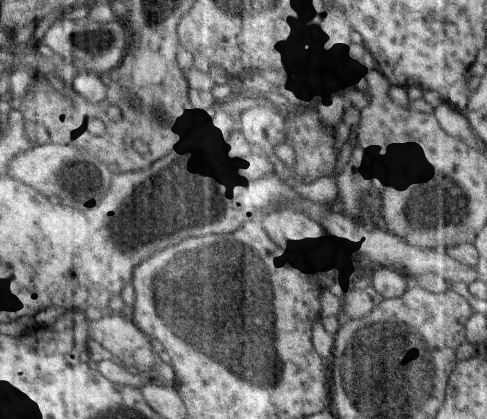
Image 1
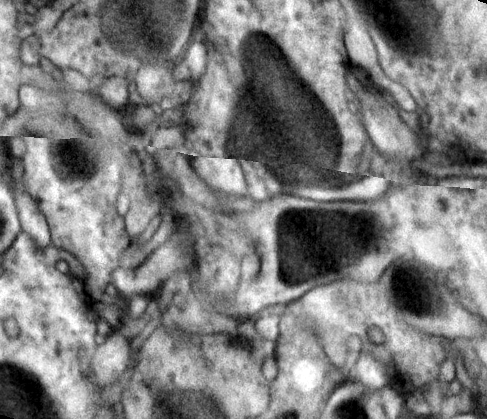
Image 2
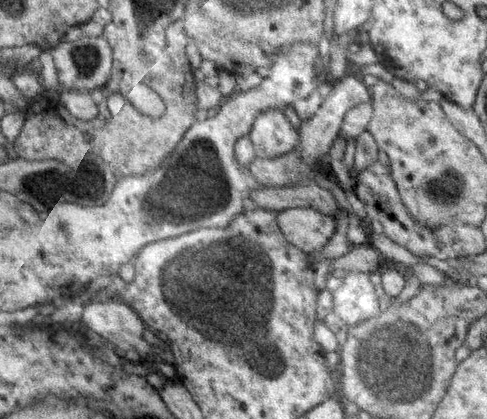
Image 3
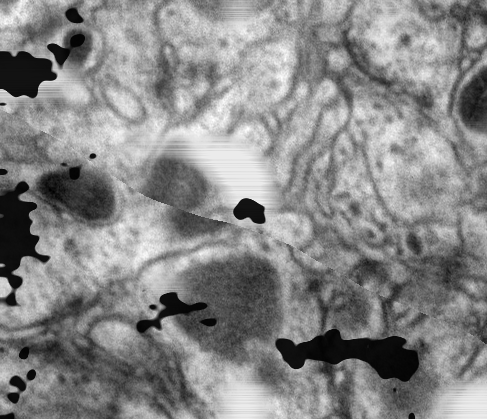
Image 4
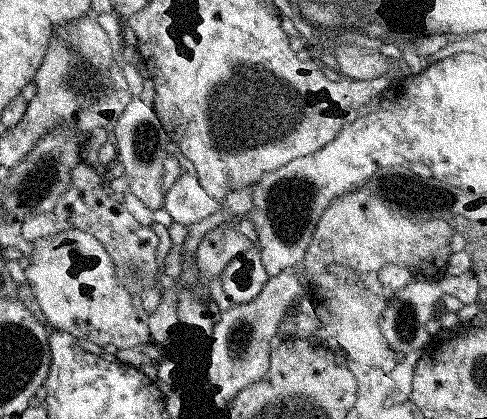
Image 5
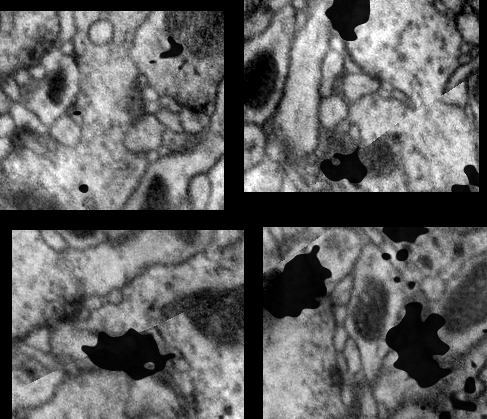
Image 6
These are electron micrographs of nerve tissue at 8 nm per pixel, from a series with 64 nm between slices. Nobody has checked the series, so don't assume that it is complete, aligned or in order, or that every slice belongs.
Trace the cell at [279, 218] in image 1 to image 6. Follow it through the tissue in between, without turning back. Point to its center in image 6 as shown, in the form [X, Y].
[332, 253]

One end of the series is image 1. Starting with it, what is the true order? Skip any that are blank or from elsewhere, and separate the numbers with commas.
1, 2, 3, 4, 5, 6

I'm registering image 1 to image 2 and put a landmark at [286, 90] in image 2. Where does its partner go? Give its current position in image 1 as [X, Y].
[224, 341]

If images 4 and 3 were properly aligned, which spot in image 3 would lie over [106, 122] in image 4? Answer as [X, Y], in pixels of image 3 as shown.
[128, 121]

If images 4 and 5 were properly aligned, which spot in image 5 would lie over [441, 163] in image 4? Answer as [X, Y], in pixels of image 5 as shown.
[51, 290]

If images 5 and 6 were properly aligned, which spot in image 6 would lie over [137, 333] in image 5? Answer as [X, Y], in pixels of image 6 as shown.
[358, 104]

